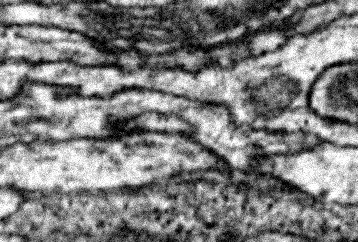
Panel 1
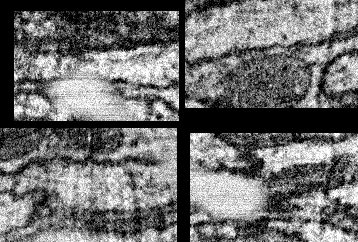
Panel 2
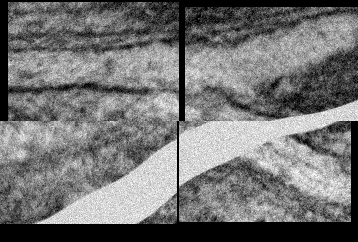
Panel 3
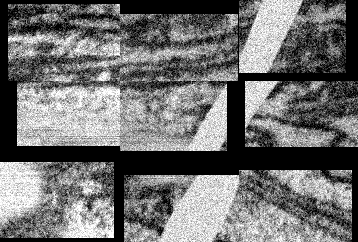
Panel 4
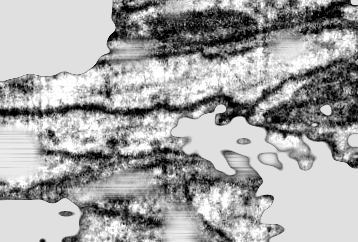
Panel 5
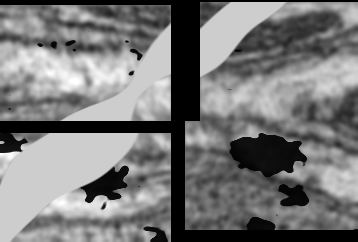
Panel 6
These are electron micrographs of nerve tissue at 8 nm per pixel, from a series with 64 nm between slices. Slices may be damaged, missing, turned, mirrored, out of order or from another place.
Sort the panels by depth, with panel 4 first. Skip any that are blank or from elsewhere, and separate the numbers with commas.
4, 5, 3, 6, 1, 2

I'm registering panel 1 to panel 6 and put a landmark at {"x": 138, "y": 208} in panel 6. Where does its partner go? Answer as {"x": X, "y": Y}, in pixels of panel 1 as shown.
{"x": 124, "y": 175}

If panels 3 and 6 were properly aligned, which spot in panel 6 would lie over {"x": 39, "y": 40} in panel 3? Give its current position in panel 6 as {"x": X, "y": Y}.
{"x": 9, "y": 23}

